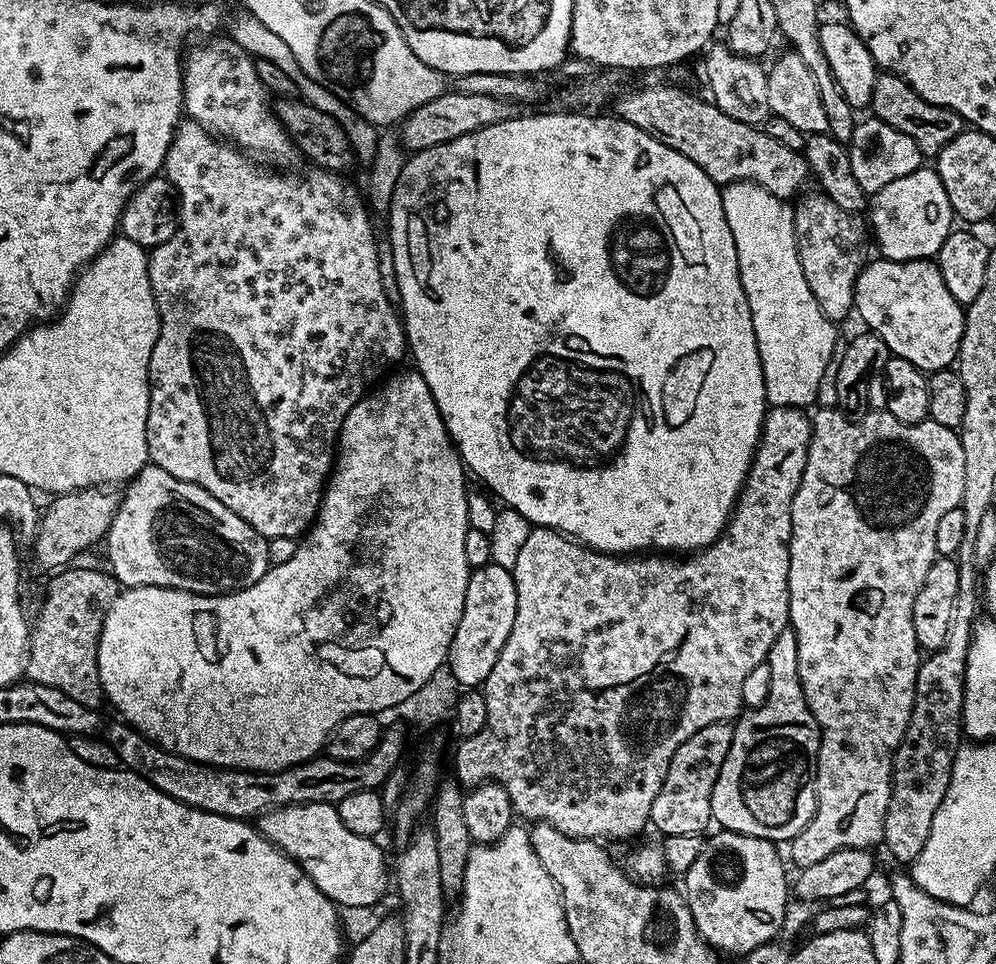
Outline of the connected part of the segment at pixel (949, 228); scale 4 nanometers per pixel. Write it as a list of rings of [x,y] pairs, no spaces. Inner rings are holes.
[[[922,166],[906,178],[882,186],[882,190],[870,196],[870,232],[880,243],[879,255],[886,260],[926,260],[935,257],[942,242],[954,231],[954,213],[950,198],[946,198],[946,186],[938,178],[935,167]]]

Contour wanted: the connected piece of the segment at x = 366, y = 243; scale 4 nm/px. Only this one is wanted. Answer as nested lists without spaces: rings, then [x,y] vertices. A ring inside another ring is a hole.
[[[189,118],[177,127],[168,147],[163,171],[179,196],[178,223],[169,241],[148,252],[148,273],[160,315],[160,329],[163,332],[190,332],[190,336],[188,344],[154,342],[148,367],[146,446],[151,463],[166,470],[166,474],[174,474],[174,478],[202,486],[202,490],[214,494],[222,506],[234,510],[234,514],[238,514],[238,518],[259,536],[273,540],[287,536],[296,538],[312,527],[320,510],[326,477],[334,467],[334,453],[340,439],[340,425],[336,420],[350,411],[381,379],[379,376],[387,370],[388,364],[396,364],[406,356],[406,337],[401,313],[394,307],[393,297],[391,300],[384,289],[376,236],[372,233],[373,217],[361,189],[359,192],[354,185],[347,184],[341,173],[327,172],[324,168],[312,166],[305,176],[283,176],[283,171],[268,166],[256,168],[254,161],[236,144],[213,136]]]

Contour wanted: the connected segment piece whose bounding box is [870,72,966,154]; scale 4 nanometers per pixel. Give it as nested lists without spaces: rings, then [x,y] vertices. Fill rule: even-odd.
[[[893,72],[877,75],[870,112],[875,119],[886,122],[894,126],[894,130],[902,130],[902,134],[914,138],[914,142],[924,154],[938,154],[966,128],[965,120],[957,112],[926,102],[926,98],[922,98],[901,76],[895,76]]]

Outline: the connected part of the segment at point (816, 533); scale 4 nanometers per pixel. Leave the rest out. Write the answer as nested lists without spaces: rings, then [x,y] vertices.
[[[839,407],[819,408],[815,409],[816,416],[814,412],[811,417],[812,441],[808,447],[806,470],[792,499],[792,541],[788,543],[790,546],[788,618],[790,626],[796,632],[798,642],[800,685],[816,723],[820,725],[820,749],[816,759],[816,812],[812,815],[812,821],[790,842],[792,860],[796,863],[797,869],[814,866],[814,862],[822,862],[822,858],[830,858],[830,854],[843,848],[872,850],[875,849],[875,844],[879,845],[883,841],[884,819],[892,797],[892,757],[896,755],[896,747],[900,744],[906,726],[910,722],[912,703],[916,697],[916,679],[922,659],[922,649],[914,634],[912,613],[914,598],[918,598],[918,590],[922,590],[922,582],[926,582],[926,574],[938,558],[934,546],[938,522],[949,510],[960,506],[962,490],[965,489],[966,483],[966,461],[962,455],[962,442],[957,429],[938,426],[938,422],[934,422],[931,418],[917,424],[898,422],[898,418],[894,418],[894,414],[886,410],[868,413],[865,411],[859,418],[853,418]]]

